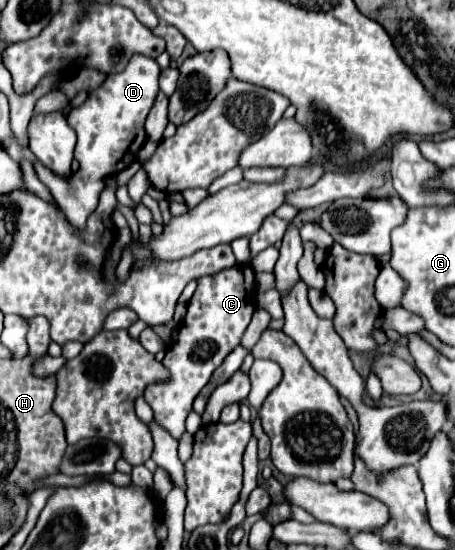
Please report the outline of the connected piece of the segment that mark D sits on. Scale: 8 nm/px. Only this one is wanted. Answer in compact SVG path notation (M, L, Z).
M134 54L128 66L118 74L108 74L106 80L88 92L88 98L84 104L72 108L68 114L68 124L74 128L77 136L77 144L86 144L86 152L82 152L82 162L76 172L70 176L58 176L42 164L34 164L40 180L48 186L52 192L56 204L62 208L70 224L84 228L88 216L96 208L96 200L100 198L100 192L104 188L102 178L108 174L116 174L124 168L128 168L138 158L138 150L146 142L144 122L154 106L154 100L158 96L158 64L154 58Z

